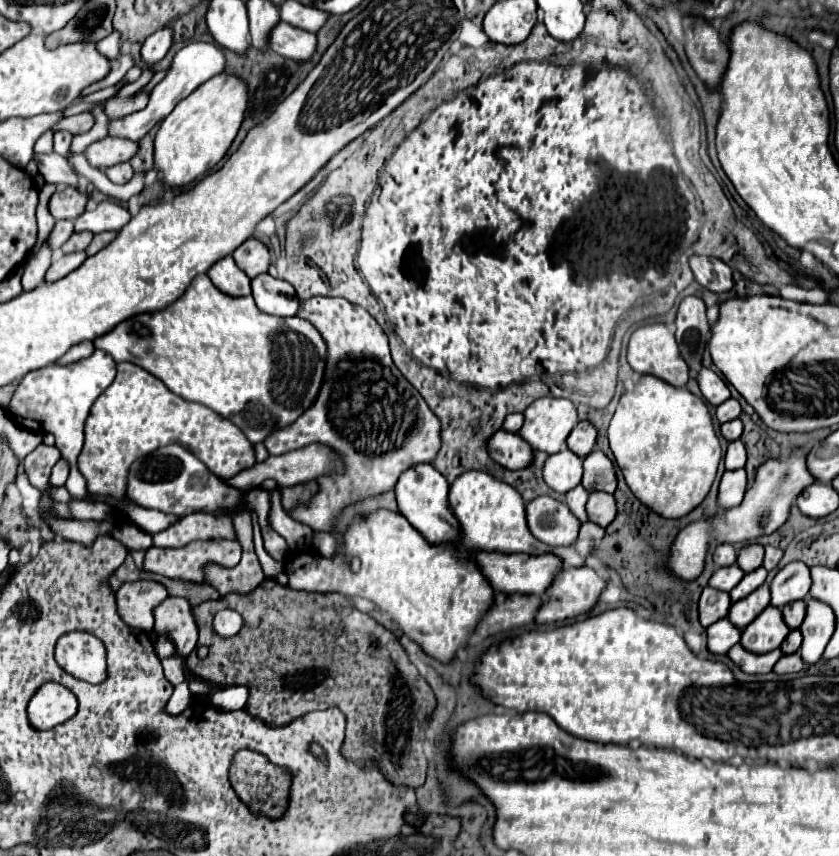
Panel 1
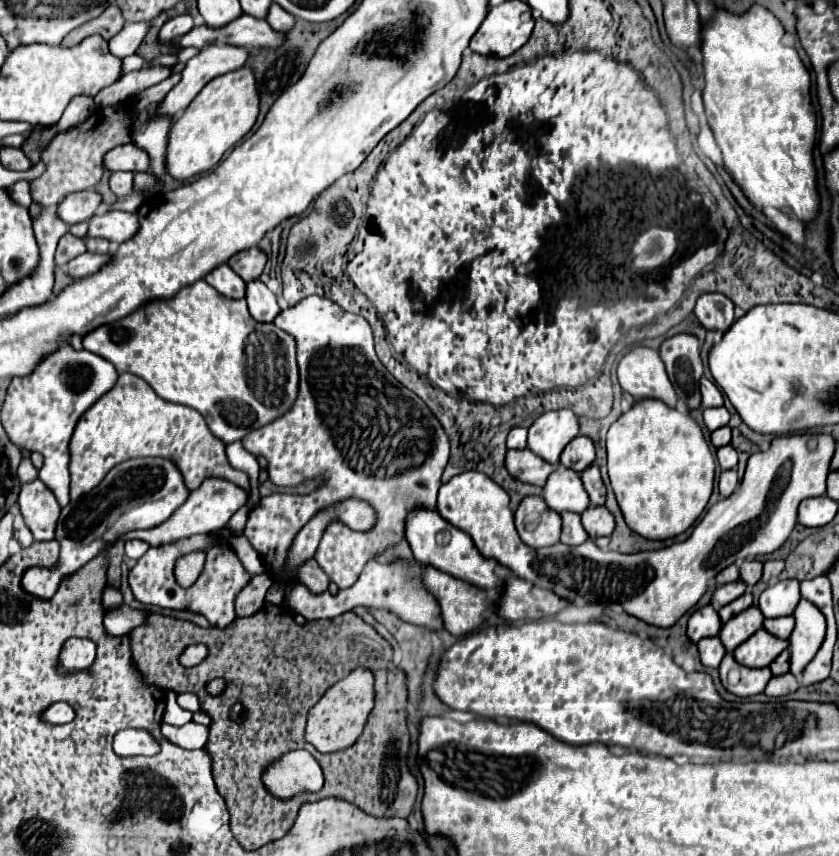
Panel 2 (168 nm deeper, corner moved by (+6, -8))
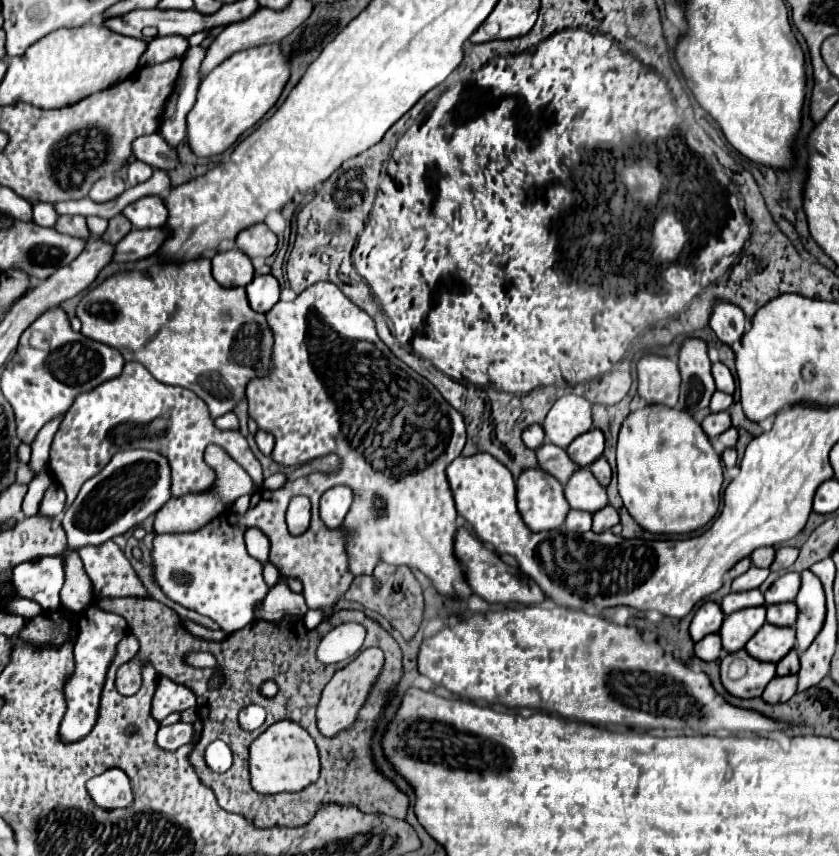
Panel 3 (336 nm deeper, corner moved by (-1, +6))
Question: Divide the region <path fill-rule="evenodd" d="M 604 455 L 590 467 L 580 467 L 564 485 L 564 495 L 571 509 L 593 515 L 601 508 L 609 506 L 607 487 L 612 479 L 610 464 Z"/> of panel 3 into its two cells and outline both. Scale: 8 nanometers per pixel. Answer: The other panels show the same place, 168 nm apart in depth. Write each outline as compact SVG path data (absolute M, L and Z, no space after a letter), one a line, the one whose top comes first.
M604 455L600 456L598 460L595 460L590 464L590 472L594 475L595 480L601 484L602 487L608 487L610 485L610 480L612 479L612 470L610 469L610 464Z
M580 467L564 485L564 495L571 509L593 515L609 506L607 487L602 487L587 467Z

